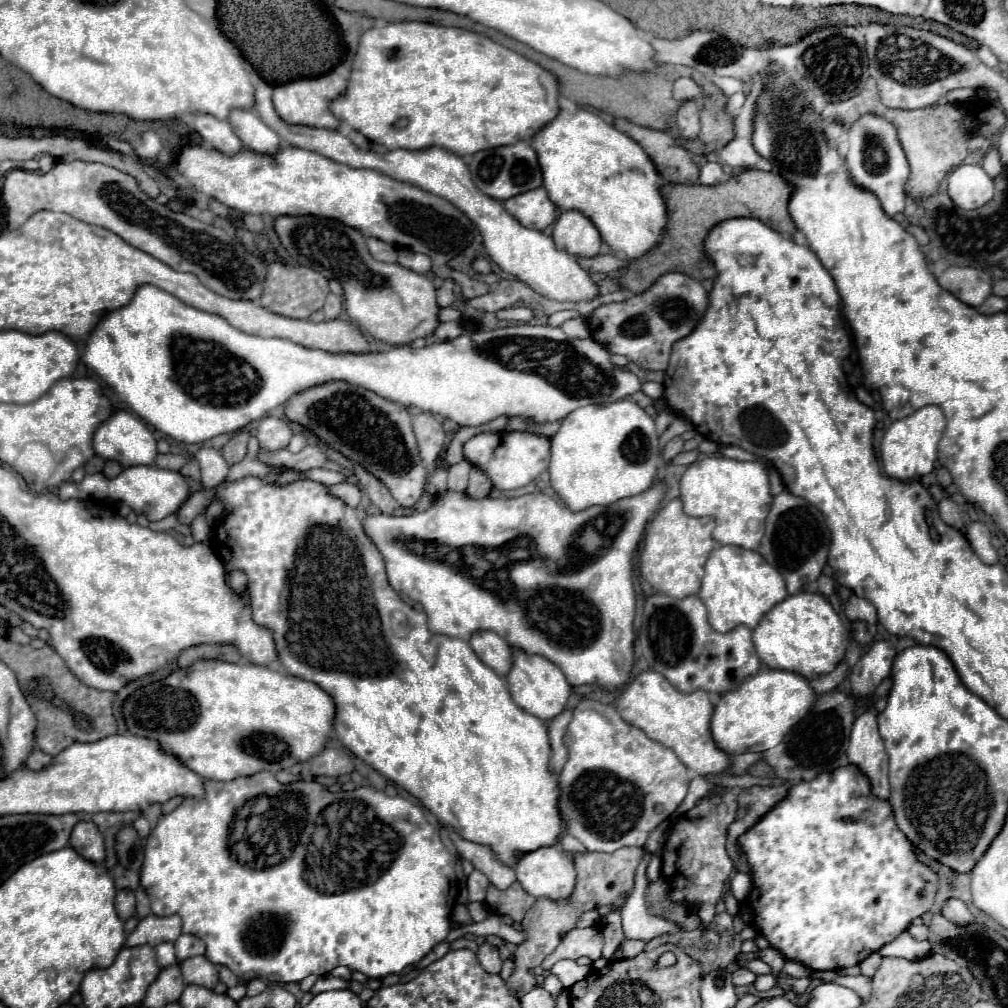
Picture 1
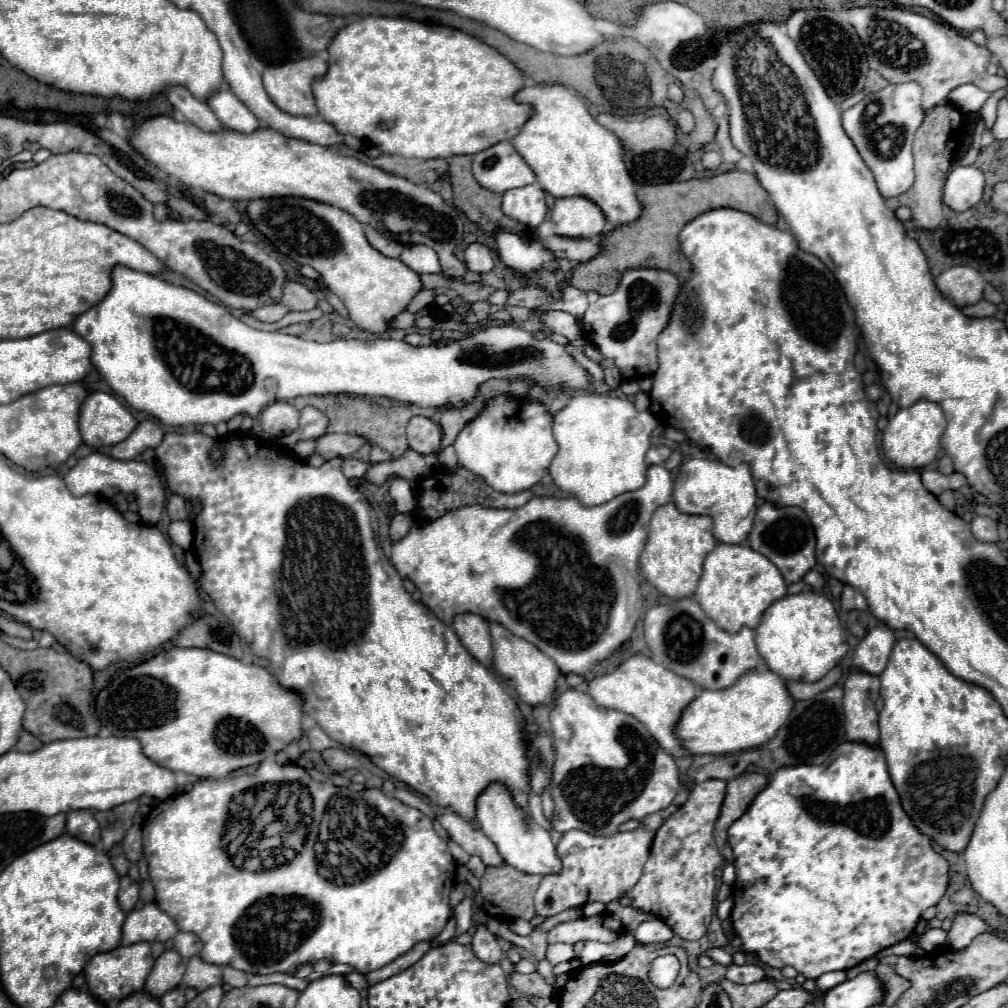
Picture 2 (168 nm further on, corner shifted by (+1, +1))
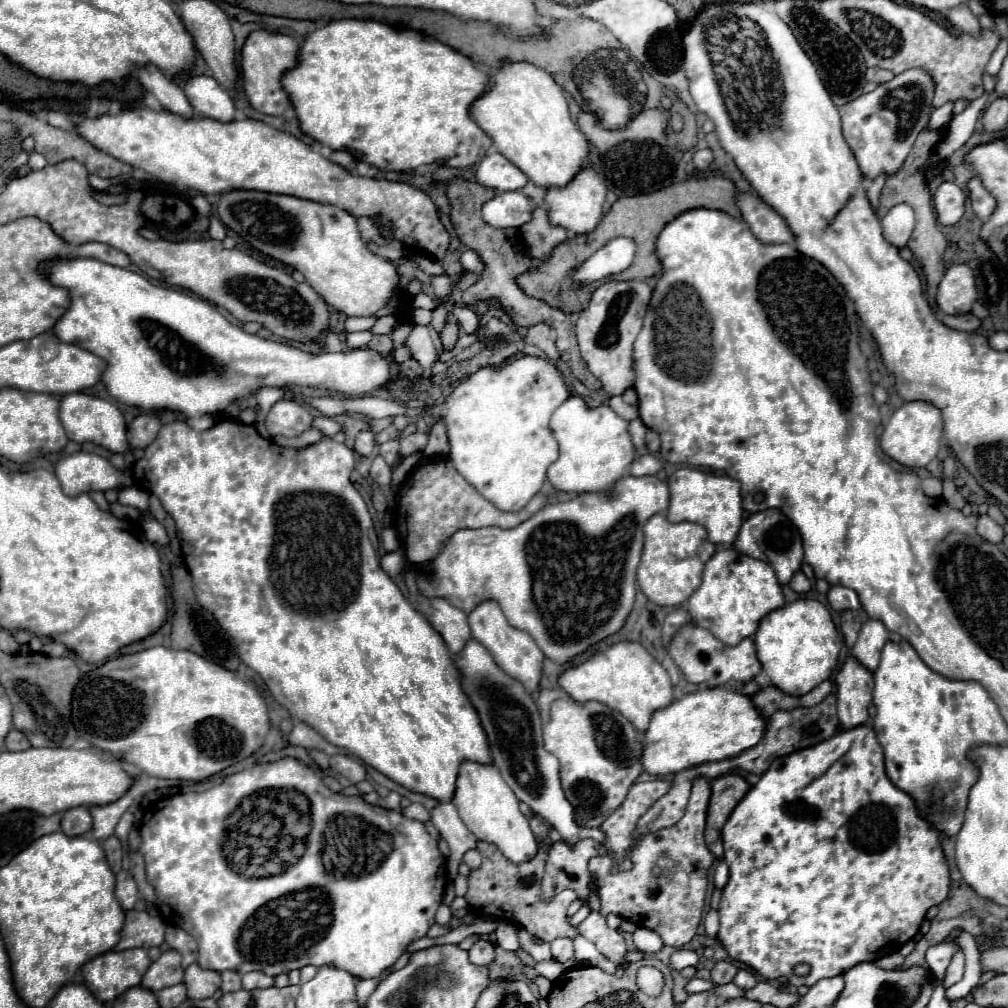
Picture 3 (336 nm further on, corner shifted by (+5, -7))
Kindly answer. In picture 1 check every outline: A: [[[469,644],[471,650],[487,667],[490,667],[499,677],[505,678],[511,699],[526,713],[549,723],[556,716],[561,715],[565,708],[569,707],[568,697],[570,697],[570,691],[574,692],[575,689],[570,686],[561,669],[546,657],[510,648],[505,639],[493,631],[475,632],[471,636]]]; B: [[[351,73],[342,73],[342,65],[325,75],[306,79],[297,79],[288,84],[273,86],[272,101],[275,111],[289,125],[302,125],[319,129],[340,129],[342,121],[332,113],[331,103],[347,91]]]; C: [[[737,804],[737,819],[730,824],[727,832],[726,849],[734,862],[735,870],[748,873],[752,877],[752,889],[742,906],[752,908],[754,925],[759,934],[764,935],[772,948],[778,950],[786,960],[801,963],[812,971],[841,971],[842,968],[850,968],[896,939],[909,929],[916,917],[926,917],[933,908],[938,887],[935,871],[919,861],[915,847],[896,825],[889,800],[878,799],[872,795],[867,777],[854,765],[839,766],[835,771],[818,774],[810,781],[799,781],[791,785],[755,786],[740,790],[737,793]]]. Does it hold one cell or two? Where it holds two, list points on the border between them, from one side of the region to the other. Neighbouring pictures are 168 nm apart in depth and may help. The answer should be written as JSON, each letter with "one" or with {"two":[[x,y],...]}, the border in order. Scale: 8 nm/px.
{"A":{"two":[[513,648],[513,659],[506,677]]},"B":"one","C":{"two":[[789,785],[786,796],[737,840],[751,866],[751,876]]}}

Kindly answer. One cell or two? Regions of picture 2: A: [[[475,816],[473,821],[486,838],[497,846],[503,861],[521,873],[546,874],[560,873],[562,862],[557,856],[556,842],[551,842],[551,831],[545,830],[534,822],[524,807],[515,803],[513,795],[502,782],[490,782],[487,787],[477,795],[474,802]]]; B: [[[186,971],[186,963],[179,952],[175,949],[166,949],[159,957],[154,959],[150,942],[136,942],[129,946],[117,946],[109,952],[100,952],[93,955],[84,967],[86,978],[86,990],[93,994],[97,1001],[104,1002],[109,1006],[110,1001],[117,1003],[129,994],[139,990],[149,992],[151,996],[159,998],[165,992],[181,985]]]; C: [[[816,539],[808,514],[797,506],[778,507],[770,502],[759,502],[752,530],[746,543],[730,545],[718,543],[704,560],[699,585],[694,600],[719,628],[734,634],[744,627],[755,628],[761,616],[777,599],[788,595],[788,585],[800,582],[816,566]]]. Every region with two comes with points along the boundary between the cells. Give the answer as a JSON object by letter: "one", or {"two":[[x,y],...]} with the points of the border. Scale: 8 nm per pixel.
{"A":"one","B":{"two":[[154,959],[153,965],[145,979],[144,988]]},"C":{"two":[[746,543],[762,553],[776,567],[788,584]]}}

